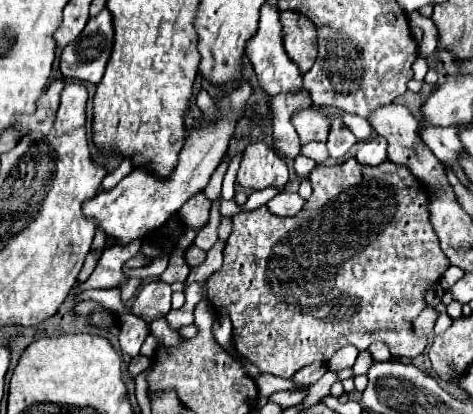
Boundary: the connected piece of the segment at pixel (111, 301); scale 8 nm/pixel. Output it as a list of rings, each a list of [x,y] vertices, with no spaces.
[[[114,287],[107,290],[90,289],[86,290],[76,297],[77,303],[84,300],[93,300],[99,302],[105,308],[111,311],[120,313],[130,313],[130,309],[125,307],[121,300],[121,291],[119,287]]]

